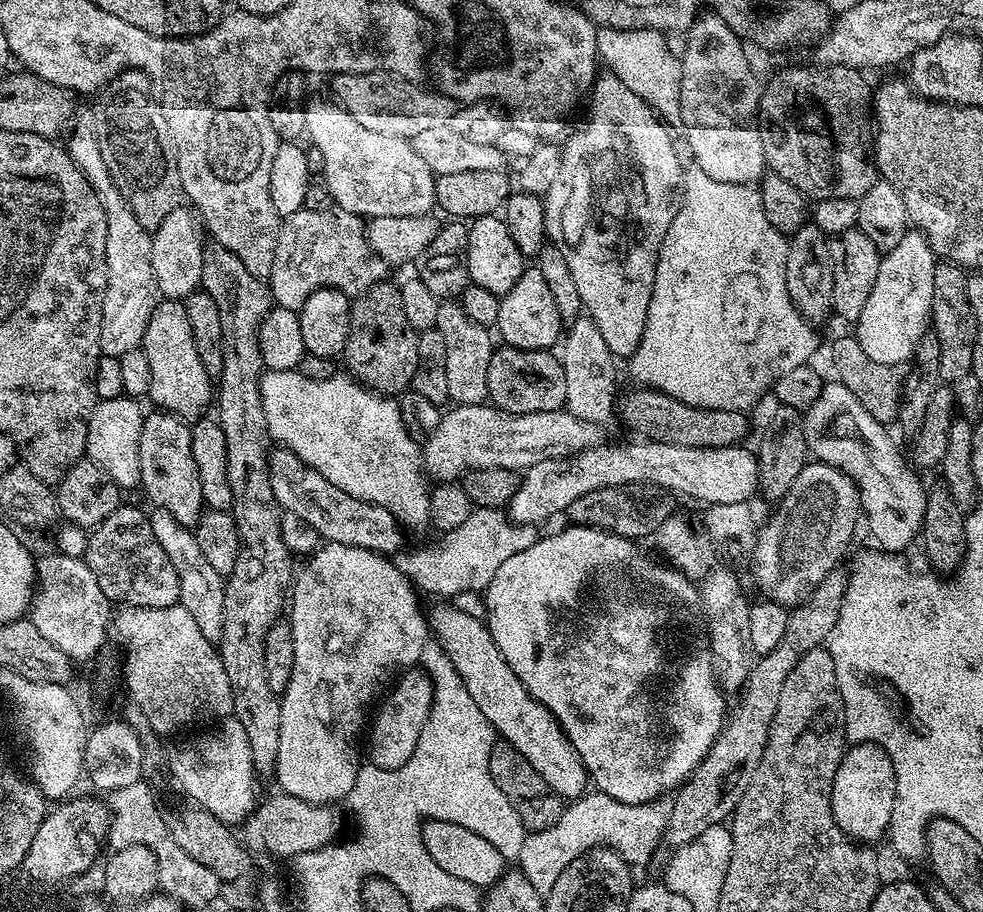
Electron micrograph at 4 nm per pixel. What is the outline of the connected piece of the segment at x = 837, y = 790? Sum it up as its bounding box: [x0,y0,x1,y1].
[832,744,896,846]

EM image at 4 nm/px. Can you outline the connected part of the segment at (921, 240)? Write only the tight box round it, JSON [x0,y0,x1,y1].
[854,230,938,365]

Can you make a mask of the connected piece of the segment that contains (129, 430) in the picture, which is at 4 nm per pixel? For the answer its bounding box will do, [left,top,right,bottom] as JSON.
[87,396,144,490]

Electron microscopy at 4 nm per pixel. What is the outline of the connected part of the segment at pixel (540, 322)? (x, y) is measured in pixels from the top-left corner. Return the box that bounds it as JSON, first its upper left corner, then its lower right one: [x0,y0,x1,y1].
[495,266,561,350]

